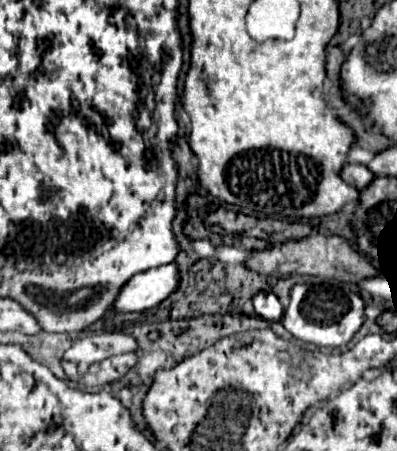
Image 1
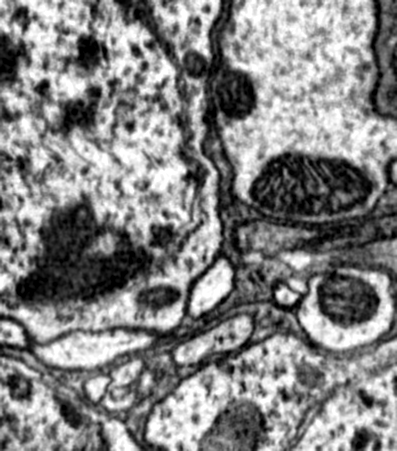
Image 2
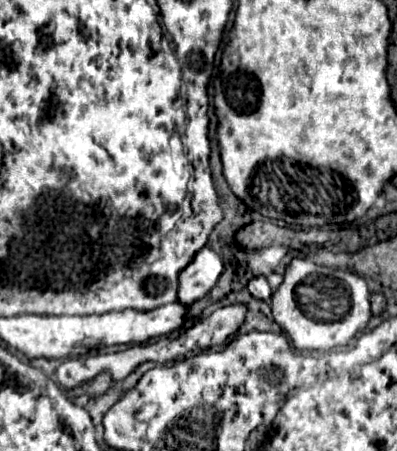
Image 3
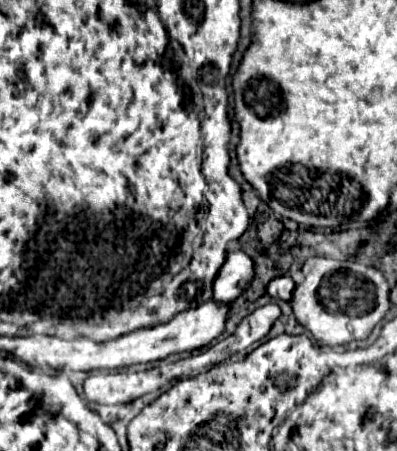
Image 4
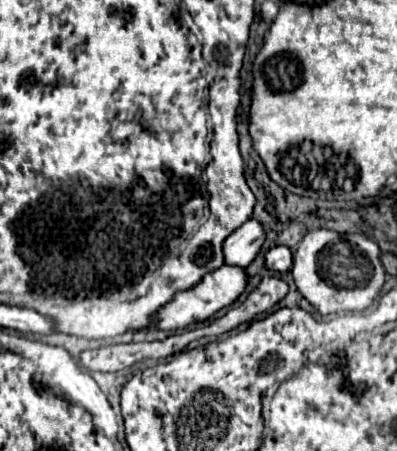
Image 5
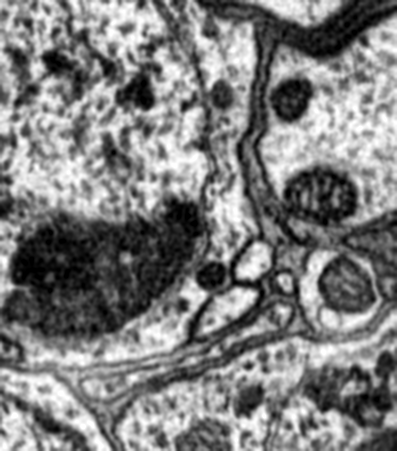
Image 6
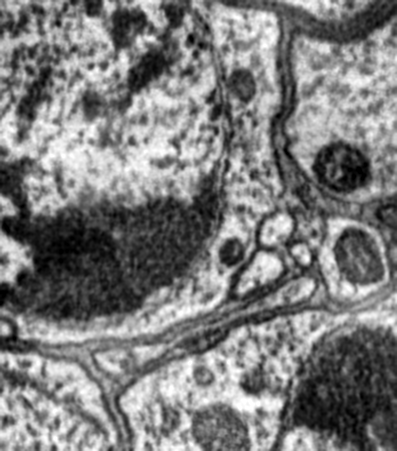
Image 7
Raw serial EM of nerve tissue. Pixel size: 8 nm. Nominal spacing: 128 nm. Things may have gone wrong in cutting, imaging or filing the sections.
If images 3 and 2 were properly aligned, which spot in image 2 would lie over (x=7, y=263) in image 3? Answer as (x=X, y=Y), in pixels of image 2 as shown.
(x=27, y=283)

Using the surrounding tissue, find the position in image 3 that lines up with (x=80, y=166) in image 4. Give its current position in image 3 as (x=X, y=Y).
(x=68, y=150)

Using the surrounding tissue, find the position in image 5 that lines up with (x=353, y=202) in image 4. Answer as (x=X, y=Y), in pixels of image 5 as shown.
(x=355, y=178)

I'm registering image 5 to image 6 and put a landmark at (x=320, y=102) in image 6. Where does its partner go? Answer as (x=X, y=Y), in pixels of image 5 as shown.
(x=324, y=77)

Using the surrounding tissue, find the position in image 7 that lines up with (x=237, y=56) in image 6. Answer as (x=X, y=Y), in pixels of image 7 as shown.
(x=248, y=30)

